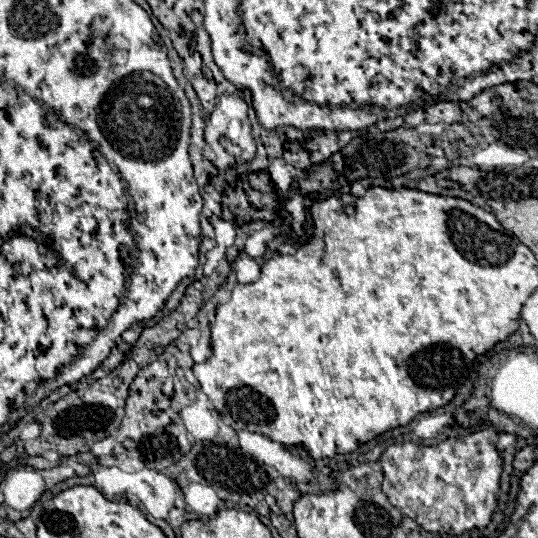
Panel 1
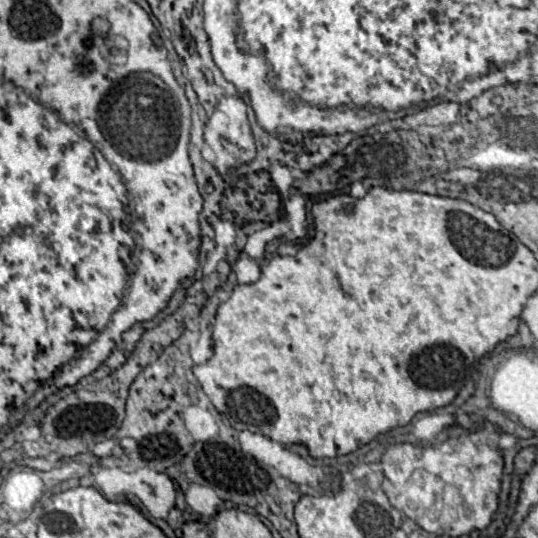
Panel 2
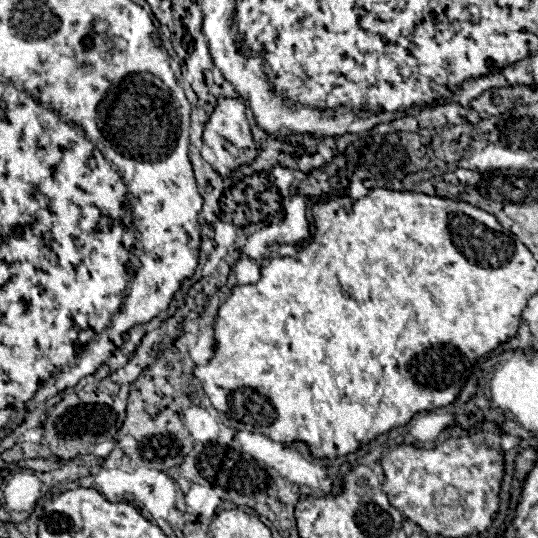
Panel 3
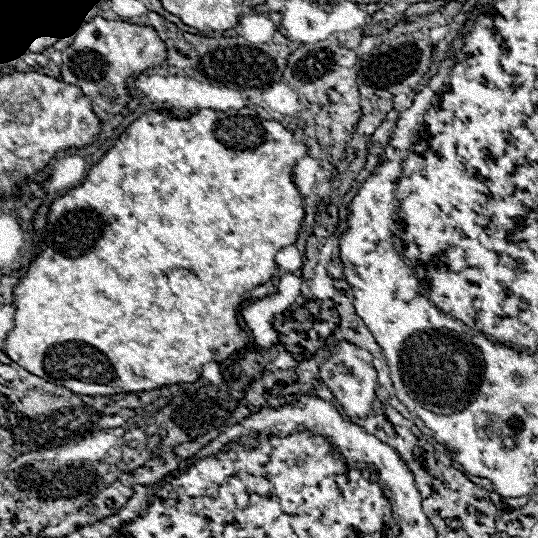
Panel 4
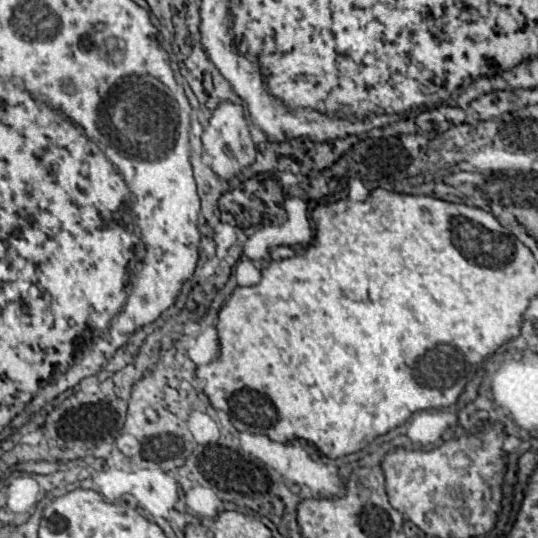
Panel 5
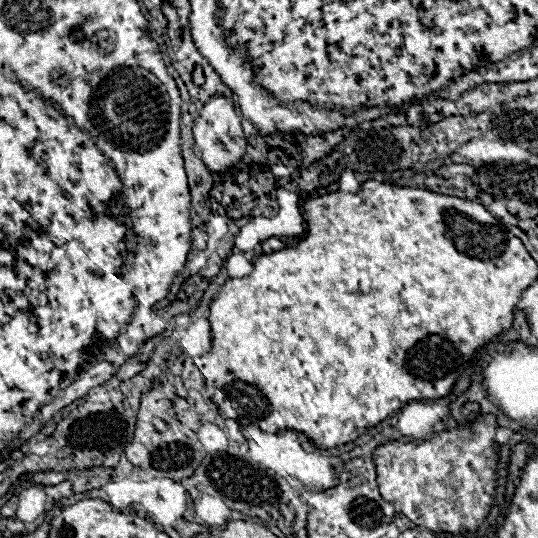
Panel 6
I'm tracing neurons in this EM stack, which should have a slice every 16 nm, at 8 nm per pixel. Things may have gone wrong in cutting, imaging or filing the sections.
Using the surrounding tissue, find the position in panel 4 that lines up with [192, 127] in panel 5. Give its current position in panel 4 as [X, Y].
[388, 378]

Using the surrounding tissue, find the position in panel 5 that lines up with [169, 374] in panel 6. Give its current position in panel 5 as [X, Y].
[160, 365]

